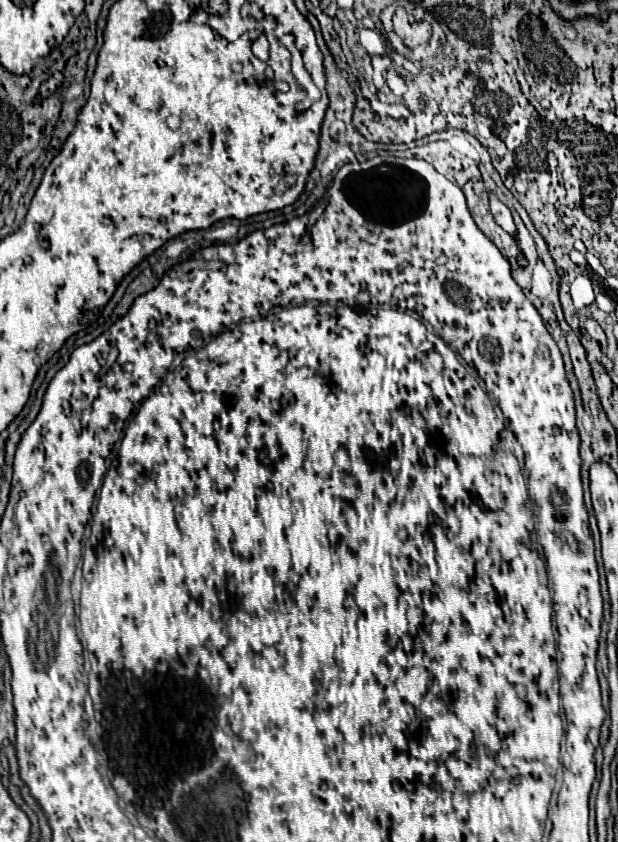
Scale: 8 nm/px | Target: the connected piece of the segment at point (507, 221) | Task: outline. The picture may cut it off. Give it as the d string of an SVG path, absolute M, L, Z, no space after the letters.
M489 194L489 208L491 208L491 214L495 216L497 224L501 224L501 228L505 228L507 232L515 232L515 224L513 224L513 218L511 218L511 212L505 204L499 202L499 198L495 194Z

